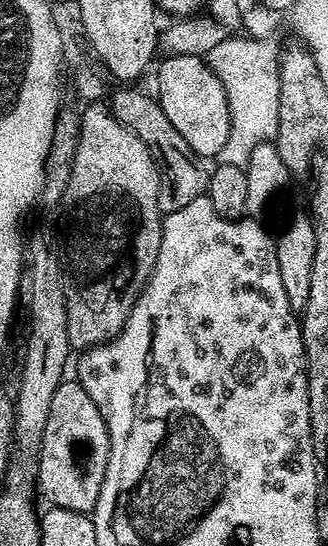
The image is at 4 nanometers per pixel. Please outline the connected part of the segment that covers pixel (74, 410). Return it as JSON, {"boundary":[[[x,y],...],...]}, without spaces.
{"boundary":[[[79,380],[61,381],[54,391],[54,399],[50,399],[50,415],[40,444],[38,489],[44,492],[47,504],[91,514],[98,503],[109,453],[110,439],[102,411],[98,411],[94,399],[86,395]]]}

